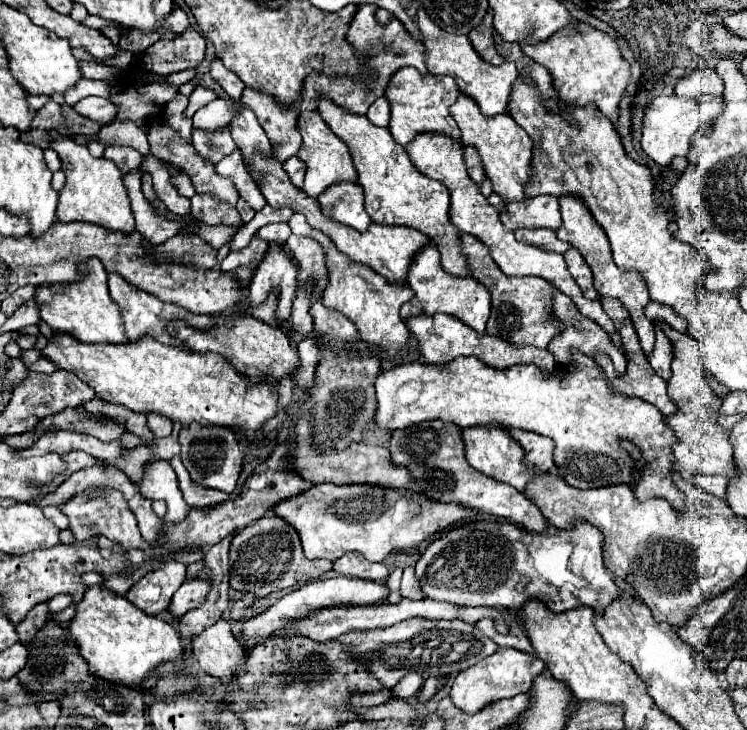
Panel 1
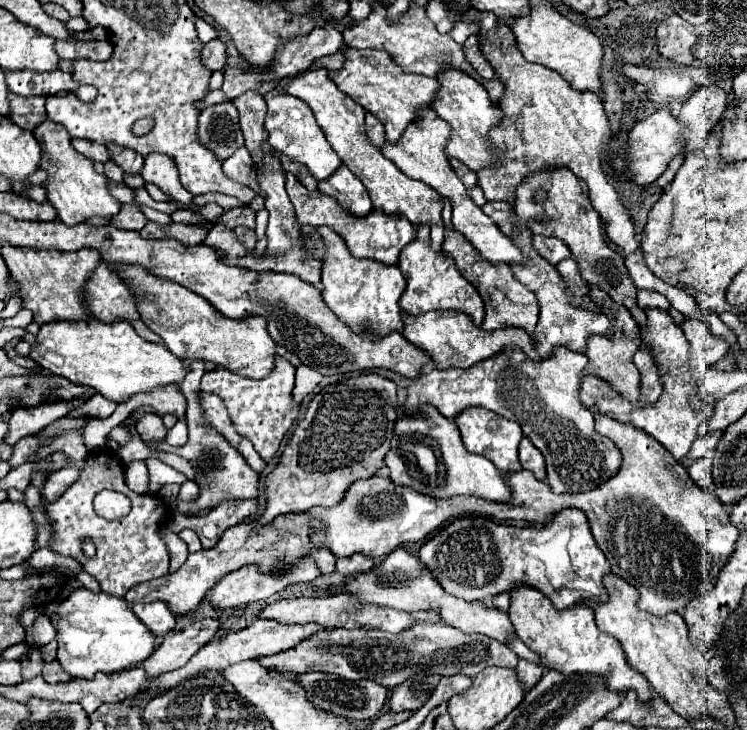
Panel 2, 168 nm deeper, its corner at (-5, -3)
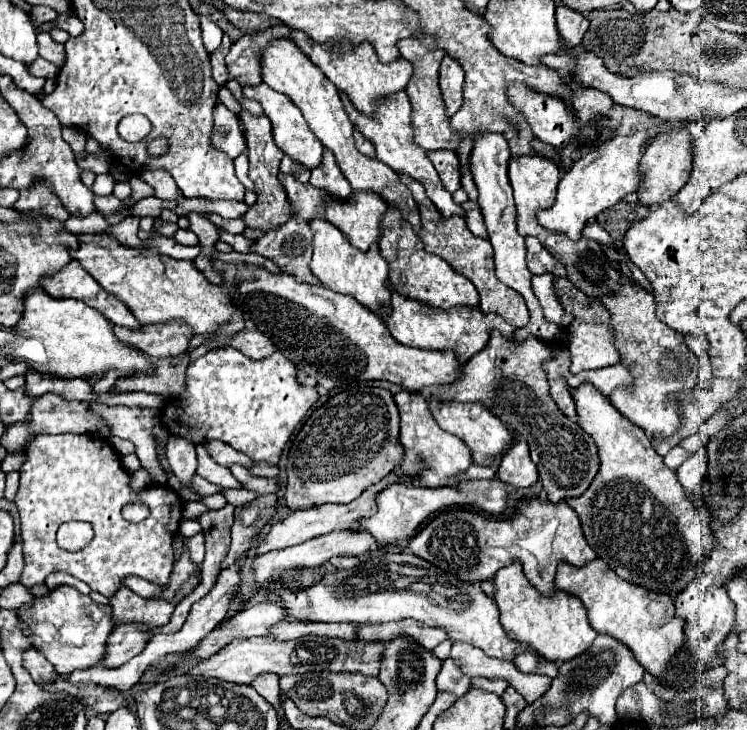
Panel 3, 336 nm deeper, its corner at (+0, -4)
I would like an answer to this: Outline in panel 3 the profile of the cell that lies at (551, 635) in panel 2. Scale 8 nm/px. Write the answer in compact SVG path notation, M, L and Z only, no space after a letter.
M513 561L511 565L499 569L493 577L495 603L501 611L501 625L515 641L525 641L541 657L555 663L565 663L583 651L587 651L597 637L587 621L587 611L579 597L555 589L551 595L541 595L525 577L523 565Z

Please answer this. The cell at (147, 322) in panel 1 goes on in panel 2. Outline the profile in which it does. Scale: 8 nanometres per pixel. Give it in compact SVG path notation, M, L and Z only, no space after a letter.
M100 262L94 276L90 276L88 280L86 300L90 304L90 312L100 322L114 324L126 320L148 342L160 342L160 338L142 322L132 288L114 268L106 266L104 262Z

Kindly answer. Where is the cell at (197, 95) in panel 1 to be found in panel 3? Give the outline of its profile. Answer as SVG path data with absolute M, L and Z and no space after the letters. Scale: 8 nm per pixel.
M281 23L273 31L273 35L259 31L255 35L243 35L239 41L235 41L229 55L225 57L229 77L237 79L241 83L241 87L259 85L263 79L261 79L261 71L259 71L259 59L257 59L259 51L257 49L269 45L269 41L275 37L287 37L289 39L289 27L285 27Z

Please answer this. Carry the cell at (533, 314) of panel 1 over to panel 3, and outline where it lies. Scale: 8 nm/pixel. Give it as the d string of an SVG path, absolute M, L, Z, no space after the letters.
M399 173L401 181L409 187L413 199L417 201L417 207L419 207L419 213L421 213L421 231L417 233L417 237L423 241L423 247L433 253L433 255L439 255L441 259L445 259L459 275L467 277L479 291L479 307L483 313L497 313L501 315L509 325L513 325L515 329L517 327L523 327L529 323L529 311L527 311L527 305L525 305L525 299L513 291L511 287L503 285L497 277L495 277L495 265L493 265L493 247L487 239L479 239L475 237L467 225L465 225L465 219L463 217L441 217L441 213L437 211L437 207L427 199L425 195L425 189L421 183L417 183L415 179L411 179L409 175L405 173Z

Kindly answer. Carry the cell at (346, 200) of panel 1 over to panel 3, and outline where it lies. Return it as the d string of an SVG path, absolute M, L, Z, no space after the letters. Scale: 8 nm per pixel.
M323 149L321 165L311 171L311 185L321 187L327 193L331 193L335 197L341 197L341 199L347 199L351 195L351 191L353 191L329 149Z

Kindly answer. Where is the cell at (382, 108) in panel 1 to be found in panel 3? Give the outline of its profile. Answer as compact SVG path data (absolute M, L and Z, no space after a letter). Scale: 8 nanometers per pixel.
M355 131L355 145L357 145L357 149L365 155L365 157L375 157L375 147L373 147L373 143L371 141L367 141L359 131Z

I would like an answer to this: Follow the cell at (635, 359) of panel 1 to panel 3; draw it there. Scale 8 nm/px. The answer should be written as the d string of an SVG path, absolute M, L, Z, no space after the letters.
M557 279L553 285L555 285L557 299L561 301L561 307L575 317L567 327L569 329L571 373L615 365L615 361L619 361L619 353L613 345L613 329L609 327L609 313L605 309L599 309L599 303L589 305L589 297L581 289L577 289L569 279Z

